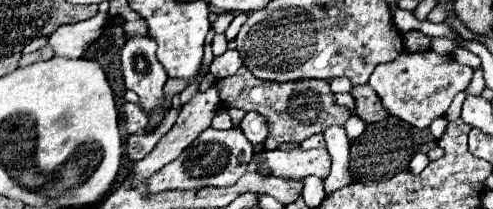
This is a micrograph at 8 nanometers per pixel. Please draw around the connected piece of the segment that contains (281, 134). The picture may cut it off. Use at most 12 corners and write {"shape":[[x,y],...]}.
{"shape":[[216,81],[224,107],[266,119],[266,149],[302,143],[352,113],[328,81]]}

